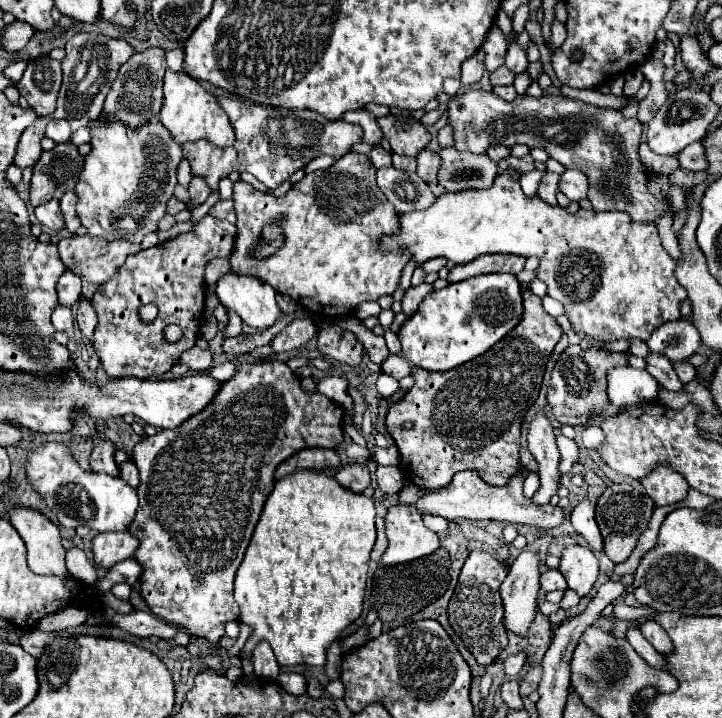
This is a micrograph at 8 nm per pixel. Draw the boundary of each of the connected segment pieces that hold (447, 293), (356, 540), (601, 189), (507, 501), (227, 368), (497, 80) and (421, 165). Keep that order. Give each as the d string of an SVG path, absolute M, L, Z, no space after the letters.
M485 274L443 290L433 290L399 330L403 356L423 370L445 372L487 352L517 326L521 318L521 286L509 274Z
M301 470L275 482L235 576L235 602L241 608L239 618L253 628L253 636L248 638L240 652L244 674L252 673L249 660L259 640L267 640L271 644L279 666L309 664L325 668L325 652L329 644L335 642L339 634L361 614L375 532L375 502L365 494L345 490L333 476Z
M481 88L457 96L443 92L437 100L447 106L447 122L453 128L455 140L453 146L459 152L485 154L487 148L495 144L507 148L515 144L543 148L549 158L561 162L567 170L579 170L587 176L587 198L593 210L621 210L639 224L657 224L665 212L677 214L669 202L649 192L647 166L639 158L641 122L637 118L623 118L617 110L597 108L565 96L517 96L513 102L505 102Z
M523 468L517 476L513 476L509 482L509 486L505 488L495 488L485 484L479 474L475 470L465 470L465 472L457 472L457 476L453 476L449 488L441 490L441 492L425 492L421 488L417 488L411 482L405 482L401 494L399 494L399 502L405 504L413 504L421 514L435 514L435 516L443 516L447 520L501 520L501 522L509 522L509 524L522 524L527 526L535 526L543 530L551 530L557 528L563 522L563 510L559 506L547 504L544 506L534 504L523 494L523 482L525 476L529 474L527 468Z
M225 362L225 364L217 364L217 366L209 368L209 370L205 370L203 374L211 376L211 378L215 378L215 380L219 380L219 382L225 382L227 376L233 376L235 366L237 366L237 364L233 364L233 362Z
M505 66L497 68L495 72L491 72L489 78L491 78L491 86L509 86L509 84L513 84L513 80L515 80L513 72L509 72Z
M423 150L419 156L417 156L417 174L423 182L427 184L437 184L437 168L439 168L439 156L429 152L429 150Z

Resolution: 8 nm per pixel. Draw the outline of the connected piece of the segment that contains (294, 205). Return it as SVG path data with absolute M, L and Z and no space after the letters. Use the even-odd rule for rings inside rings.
M347 152L343 158L339 158L333 166L327 170L305 174L303 180L299 180L285 196L273 196L267 192L255 190L251 184L239 180L233 186L233 202L235 202L235 214L237 214L237 234L235 244L229 262L231 270L241 274L253 274L271 284L277 292L293 298L299 306L307 308L313 314L321 314L327 318L333 318L337 314L353 314L355 308L361 302L377 300L381 296L389 296L395 292L399 276L403 266L409 260L407 252L387 252L385 254L385 266L379 266L383 260L383 254L377 250L377 240L381 234L393 234L397 232L397 212L393 204L381 194L375 182L375 168L369 164L365 154L353 154ZM281 222L281 228L285 230L285 244L267 258L255 256L257 246L263 240L263 228L267 224Z

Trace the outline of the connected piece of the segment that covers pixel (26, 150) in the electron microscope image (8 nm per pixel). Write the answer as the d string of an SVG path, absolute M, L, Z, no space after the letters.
M39 116L23 134L19 140L19 148L17 148L17 156L15 156L15 164L19 168L25 166L33 166L39 156L41 156L41 138L45 134L45 126L49 124L49 116Z

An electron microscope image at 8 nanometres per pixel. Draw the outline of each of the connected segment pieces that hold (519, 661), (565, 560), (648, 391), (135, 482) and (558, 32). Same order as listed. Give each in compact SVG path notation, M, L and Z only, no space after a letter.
M513 654L513 656L509 656L503 662L503 666L505 666L505 676L509 676L509 678L519 676L521 670L523 670L523 666L525 666L525 654Z
M565 546L561 552L559 570L565 574L567 584L579 596L587 596L599 576L599 562L587 546Z
M631 366L611 368L607 372L609 400L619 406L633 406L643 400L657 400L657 380L649 376L647 370L637 370Z
M131 460L123 462L123 464L119 466L119 470L121 470L119 476L121 476L129 486L133 486L133 488L139 486L139 470L137 470L137 466L135 466Z
M555 20L555 22L553 22L551 27L552 47L559 48L559 46L563 44L565 36L567 36L567 32L565 32L565 24L563 24L563 22L559 22L559 20Z

